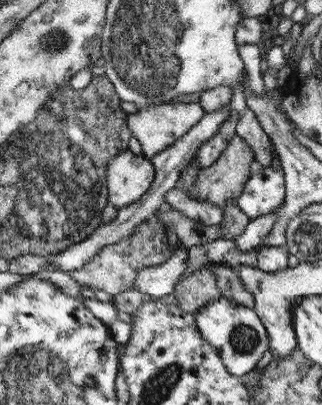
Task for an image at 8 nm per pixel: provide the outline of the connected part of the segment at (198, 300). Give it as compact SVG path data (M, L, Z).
M209 264L181 278L175 286L174 295L176 307L193 315L199 313L209 302L222 297L215 272L209 268Z

